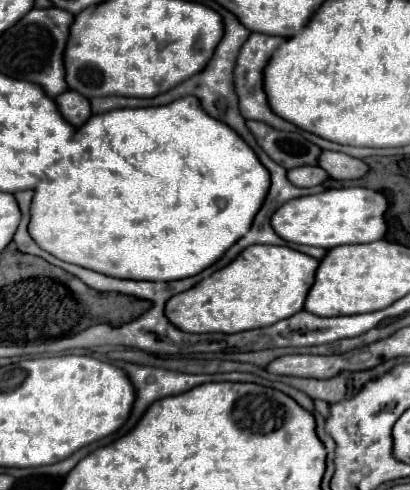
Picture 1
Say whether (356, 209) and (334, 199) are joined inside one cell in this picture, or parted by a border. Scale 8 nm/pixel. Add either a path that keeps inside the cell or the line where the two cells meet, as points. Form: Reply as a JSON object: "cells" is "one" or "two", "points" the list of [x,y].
{"cells":"one","points":[[345,203]]}

